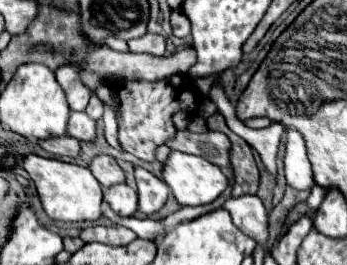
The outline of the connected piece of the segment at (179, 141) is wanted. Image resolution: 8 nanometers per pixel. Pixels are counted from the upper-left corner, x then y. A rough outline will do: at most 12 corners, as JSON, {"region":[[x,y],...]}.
{"region":[[178,131],[166,145],[200,155],[226,169],[230,141],[226,135]]}

